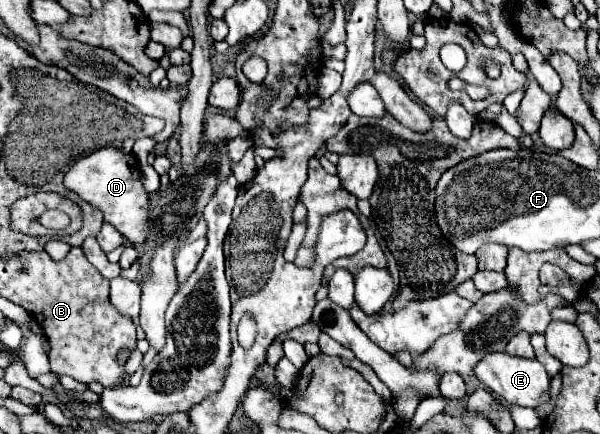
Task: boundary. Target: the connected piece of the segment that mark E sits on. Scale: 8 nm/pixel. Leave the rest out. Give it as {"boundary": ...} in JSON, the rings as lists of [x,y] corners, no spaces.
{"boundary":[[[490,352],[490,356],[484,356],[476,364],[476,378],[486,388],[490,388],[494,394],[498,394],[500,398],[504,398],[508,404],[536,408],[538,404],[542,404],[542,402],[548,400],[550,378],[548,378],[544,366],[536,358],[528,360],[528,358],[508,356],[506,352]]]}

